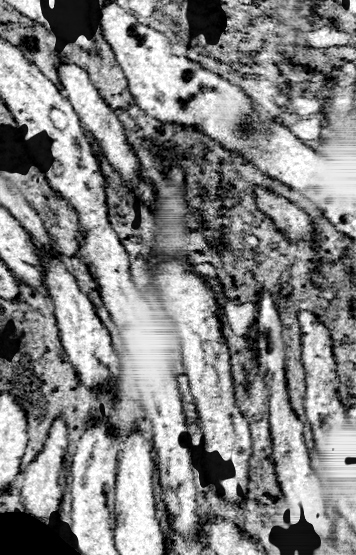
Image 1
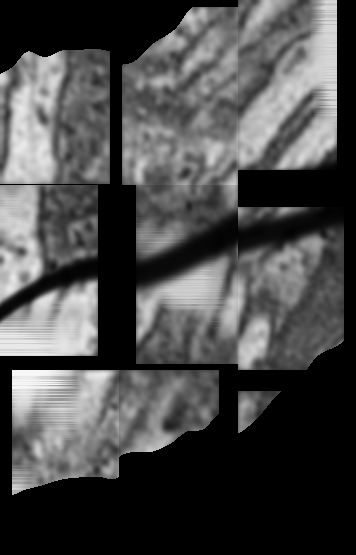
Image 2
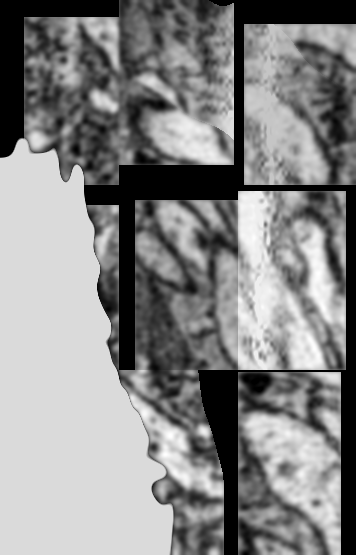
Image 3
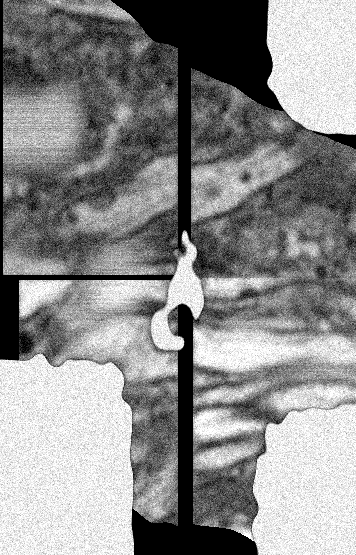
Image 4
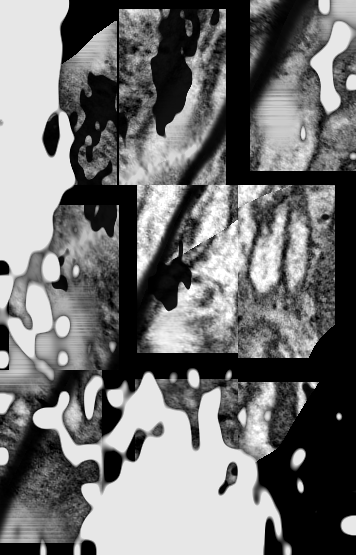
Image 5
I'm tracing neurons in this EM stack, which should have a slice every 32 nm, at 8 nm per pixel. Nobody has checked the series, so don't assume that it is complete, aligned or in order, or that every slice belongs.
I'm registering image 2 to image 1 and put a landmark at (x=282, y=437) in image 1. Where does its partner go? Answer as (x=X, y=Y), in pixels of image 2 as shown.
(x=267, y=18)

